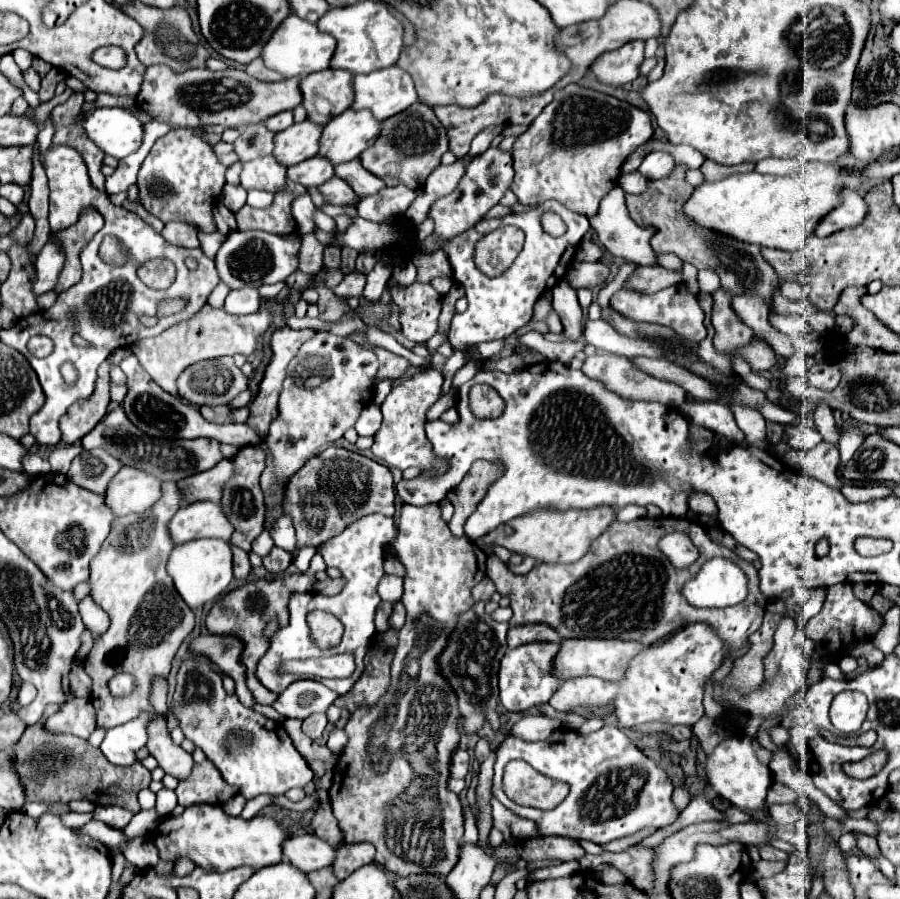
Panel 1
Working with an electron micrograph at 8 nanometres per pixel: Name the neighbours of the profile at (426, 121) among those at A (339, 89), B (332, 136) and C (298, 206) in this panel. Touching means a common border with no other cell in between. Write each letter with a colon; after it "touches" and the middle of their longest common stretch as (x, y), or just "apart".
A: apart
B: touches (373, 141)
C: apart

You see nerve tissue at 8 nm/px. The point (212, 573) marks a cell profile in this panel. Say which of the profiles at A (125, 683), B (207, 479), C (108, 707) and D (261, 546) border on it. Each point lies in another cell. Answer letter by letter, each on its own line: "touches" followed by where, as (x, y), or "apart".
A: apart
B: apart
C: touches (174, 584)
D: apart

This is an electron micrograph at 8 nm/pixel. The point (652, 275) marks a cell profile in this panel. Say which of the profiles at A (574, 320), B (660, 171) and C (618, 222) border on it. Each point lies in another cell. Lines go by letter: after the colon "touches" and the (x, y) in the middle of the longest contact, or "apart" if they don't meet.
A: apart
B: apart
C: touches (647, 265)

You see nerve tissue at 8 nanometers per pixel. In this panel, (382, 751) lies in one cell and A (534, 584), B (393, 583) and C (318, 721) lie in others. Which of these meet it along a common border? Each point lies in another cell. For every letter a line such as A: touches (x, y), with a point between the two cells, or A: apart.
A: touches (486, 564)
B: touches (402, 589)
C: apart

